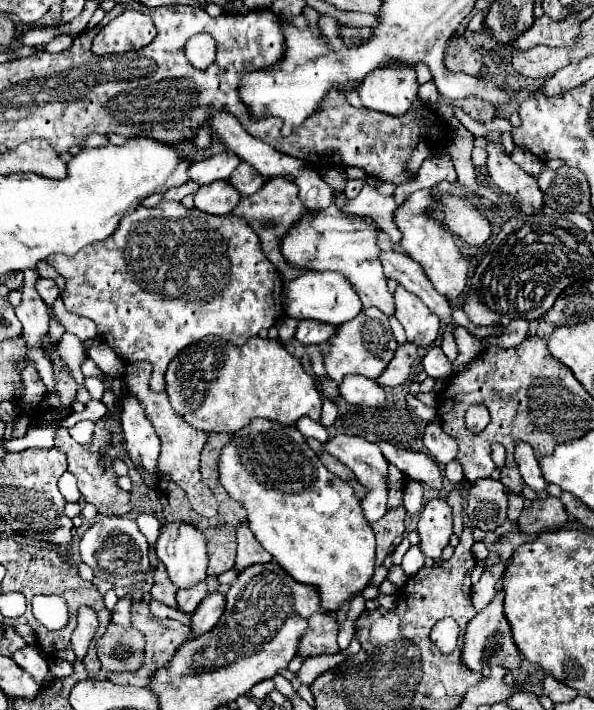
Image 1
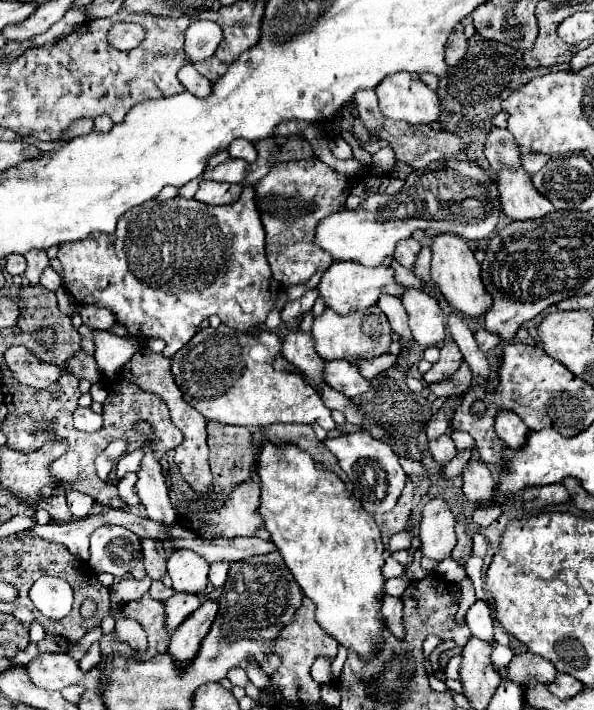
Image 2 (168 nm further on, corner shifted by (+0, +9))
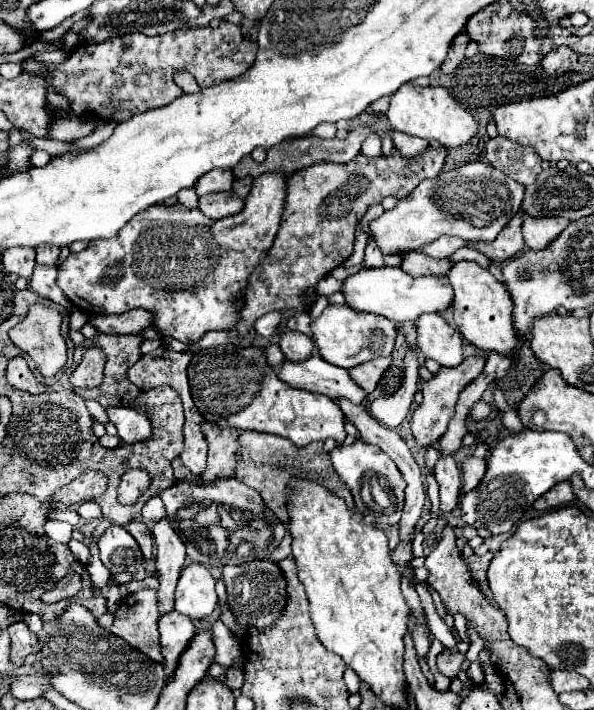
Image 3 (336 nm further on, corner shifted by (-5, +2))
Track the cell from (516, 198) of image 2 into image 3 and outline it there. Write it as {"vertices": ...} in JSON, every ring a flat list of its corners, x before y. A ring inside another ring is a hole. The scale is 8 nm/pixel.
{"vertices":[[525,216,523,224,521,224,523,240,525,240,527,248,541,250,553,238,557,238,567,228,567,224,569,224,569,220,565,220,565,218,553,218,553,216,531,218,531,216]]}

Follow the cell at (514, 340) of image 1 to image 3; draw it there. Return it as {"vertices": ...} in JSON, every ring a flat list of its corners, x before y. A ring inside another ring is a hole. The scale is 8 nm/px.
{"vertices":[[467,356,457,368,445,368,441,366,439,372,421,384,421,392,423,392,423,402,417,406,417,410,413,412,413,418,411,418,411,430,413,430,413,436,417,440,419,446,429,446,433,444,437,438,441,438,447,430,447,424,449,420,453,418,455,414,455,402,457,402,457,396,459,392,471,382,475,380,481,370,483,370,483,356]]}

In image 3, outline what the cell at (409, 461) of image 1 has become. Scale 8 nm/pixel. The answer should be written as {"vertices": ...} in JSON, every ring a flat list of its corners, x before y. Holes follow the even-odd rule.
{"vertices":[[287,330,281,334,279,346,289,362,303,362,309,356,313,356,313,352,315,352,313,338,305,336,301,332,293,332,293,330]]}

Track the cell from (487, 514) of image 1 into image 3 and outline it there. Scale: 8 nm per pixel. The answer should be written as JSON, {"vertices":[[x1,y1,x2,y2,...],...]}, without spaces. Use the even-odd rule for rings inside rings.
{"vertices":[[467,458,461,466,463,470,463,492,471,492,473,488,477,488,477,484,481,482,481,476,485,476,485,468,487,462,483,458]]}

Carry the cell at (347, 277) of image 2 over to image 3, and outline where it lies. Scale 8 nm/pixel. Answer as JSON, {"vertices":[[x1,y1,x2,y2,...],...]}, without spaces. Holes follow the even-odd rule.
{"vertices":[[361,268,357,274,351,274,343,280,341,288,345,304,357,312,373,312,385,316,393,322,415,322,423,312,443,312,453,302,453,292,445,280,439,276,421,276,413,278,401,268]]}

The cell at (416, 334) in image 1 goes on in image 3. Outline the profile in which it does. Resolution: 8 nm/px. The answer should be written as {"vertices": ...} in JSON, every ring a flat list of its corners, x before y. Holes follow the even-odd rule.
{"vertices":[[437,312,417,318,417,346,425,358,433,358,441,366,457,366,461,356,461,334,453,330]]}

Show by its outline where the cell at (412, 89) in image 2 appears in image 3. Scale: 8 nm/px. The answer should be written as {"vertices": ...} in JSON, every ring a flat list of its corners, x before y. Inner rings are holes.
{"vertices":[[403,84,391,96,387,118,395,130,401,130,405,134,419,136,425,140,439,140,447,148,467,144,477,134,475,118,457,100,453,100,453,96,441,86,421,88,413,84]]}

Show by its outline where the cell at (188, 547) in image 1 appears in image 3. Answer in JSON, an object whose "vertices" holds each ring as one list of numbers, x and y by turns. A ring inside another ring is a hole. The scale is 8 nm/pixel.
{"vertices":[[189,564,181,570,175,590,175,610,191,618,205,618,217,606,215,580,201,564]]}

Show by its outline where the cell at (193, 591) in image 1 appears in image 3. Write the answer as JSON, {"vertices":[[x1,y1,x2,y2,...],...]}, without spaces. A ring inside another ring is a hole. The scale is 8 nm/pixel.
{"vertices":[[177,610,169,612,169,616,161,616,159,620,161,634,161,652,165,656,165,674,167,678,173,674,181,652,187,648,189,640,195,636,195,626,189,616,177,614]]}

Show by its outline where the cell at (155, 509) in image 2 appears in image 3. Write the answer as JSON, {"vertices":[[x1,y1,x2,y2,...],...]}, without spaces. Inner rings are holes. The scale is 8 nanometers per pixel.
{"vertices":[[163,518,155,522,153,526,153,538,157,546,157,572,159,572,159,612,167,614,173,610,173,592,179,580,179,572,185,562,185,544,177,536,177,532,171,528,169,520]]}

